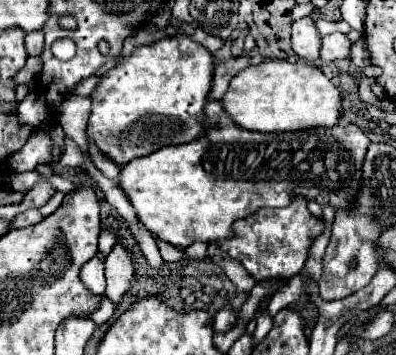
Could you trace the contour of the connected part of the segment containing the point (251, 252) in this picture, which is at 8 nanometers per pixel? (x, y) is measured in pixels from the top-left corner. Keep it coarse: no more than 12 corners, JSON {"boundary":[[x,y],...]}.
{"boundary":[[304,198],[236,222],[216,242],[254,276],[288,280],[304,268],[324,222]]}

